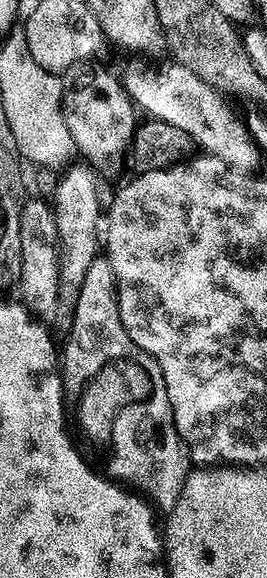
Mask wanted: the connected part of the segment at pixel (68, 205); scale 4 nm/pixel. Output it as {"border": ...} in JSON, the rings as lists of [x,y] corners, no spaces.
{"border":[[[76,161],[60,175],[60,183],[56,186],[54,210],[58,225],[58,241],[60,242],[60,301],[59,306],[65,312],[72,312],[78,301],[78,289],[82,289],[82,280],[86,277],[86,269],[98,258],[102,247],[102,204],[101,188],[96,187],[97,172],[84,161]]]}

